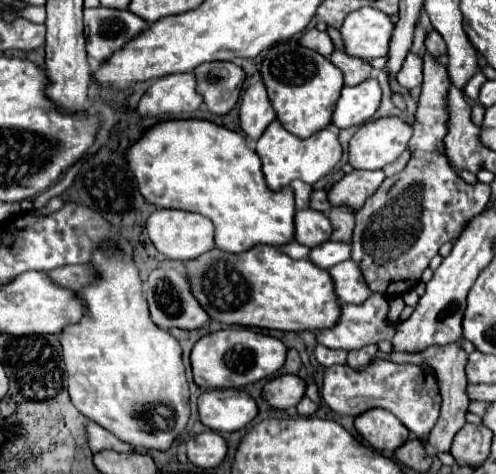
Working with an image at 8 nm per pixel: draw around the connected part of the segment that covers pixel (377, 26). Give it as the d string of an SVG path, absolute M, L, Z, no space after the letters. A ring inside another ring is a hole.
M361 7L349 13L339 29L345 41L345 53L367 61L387 57L393 27L389 15L371 7Z

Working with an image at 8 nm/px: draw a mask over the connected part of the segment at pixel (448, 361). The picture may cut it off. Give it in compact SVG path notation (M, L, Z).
M459 339L457 343L449 343L449 347L427 347L425 351L421 351L421 353L413 353L413 355L401 352L392 352L385 355L385 353L378 351L371 361L375 361L375 359L387 359L394 363L417 363L417 365L427 365L427 367L435 369L435 373L437 373L437 377L439 377L441 393L443 393L443 407L441 407L441 417L439 417L437 425L433 427L431 435L427 437L427 443L429 443L437 453L449 453L449 451L451 451L451 443L453 443L457 431L465 425L465 413L467 413L467 407L469 407L469 397L467 397L467 375L465 375L465 365L467 365L469 359L467 359L465 349L461 347L461 339Z

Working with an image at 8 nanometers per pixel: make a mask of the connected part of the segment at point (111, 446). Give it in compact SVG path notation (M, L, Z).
M89 423L87 425L87 437L89 437L89 447L93 453L97 451L121 451L121 453L129 453L133 451L133 447L129 443L123 443L119 441L113 433L109 433L107 429L99 427L97 423Z

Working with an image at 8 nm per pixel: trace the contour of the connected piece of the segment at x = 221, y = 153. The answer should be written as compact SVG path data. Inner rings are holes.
M181 119L151 127L127 153L141 195L163 209L199 213L215 225L215 245L221 251L249 251L257 243L281 247L293 241L293 189L271 191L265 185L259 155L247 147L241 133L209 121ZM183 153L189 159L189 181L183 181Z

